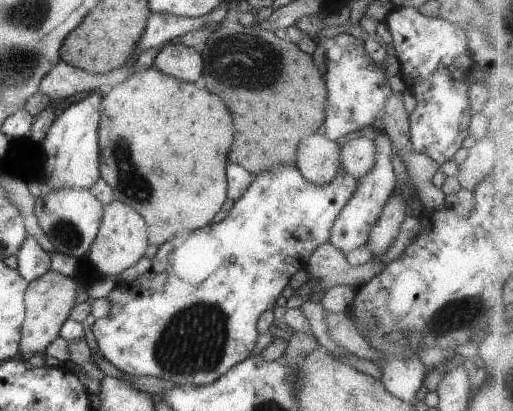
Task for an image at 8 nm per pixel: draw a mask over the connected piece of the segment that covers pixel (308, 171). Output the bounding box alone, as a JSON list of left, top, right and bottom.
[296,132,340,187]

